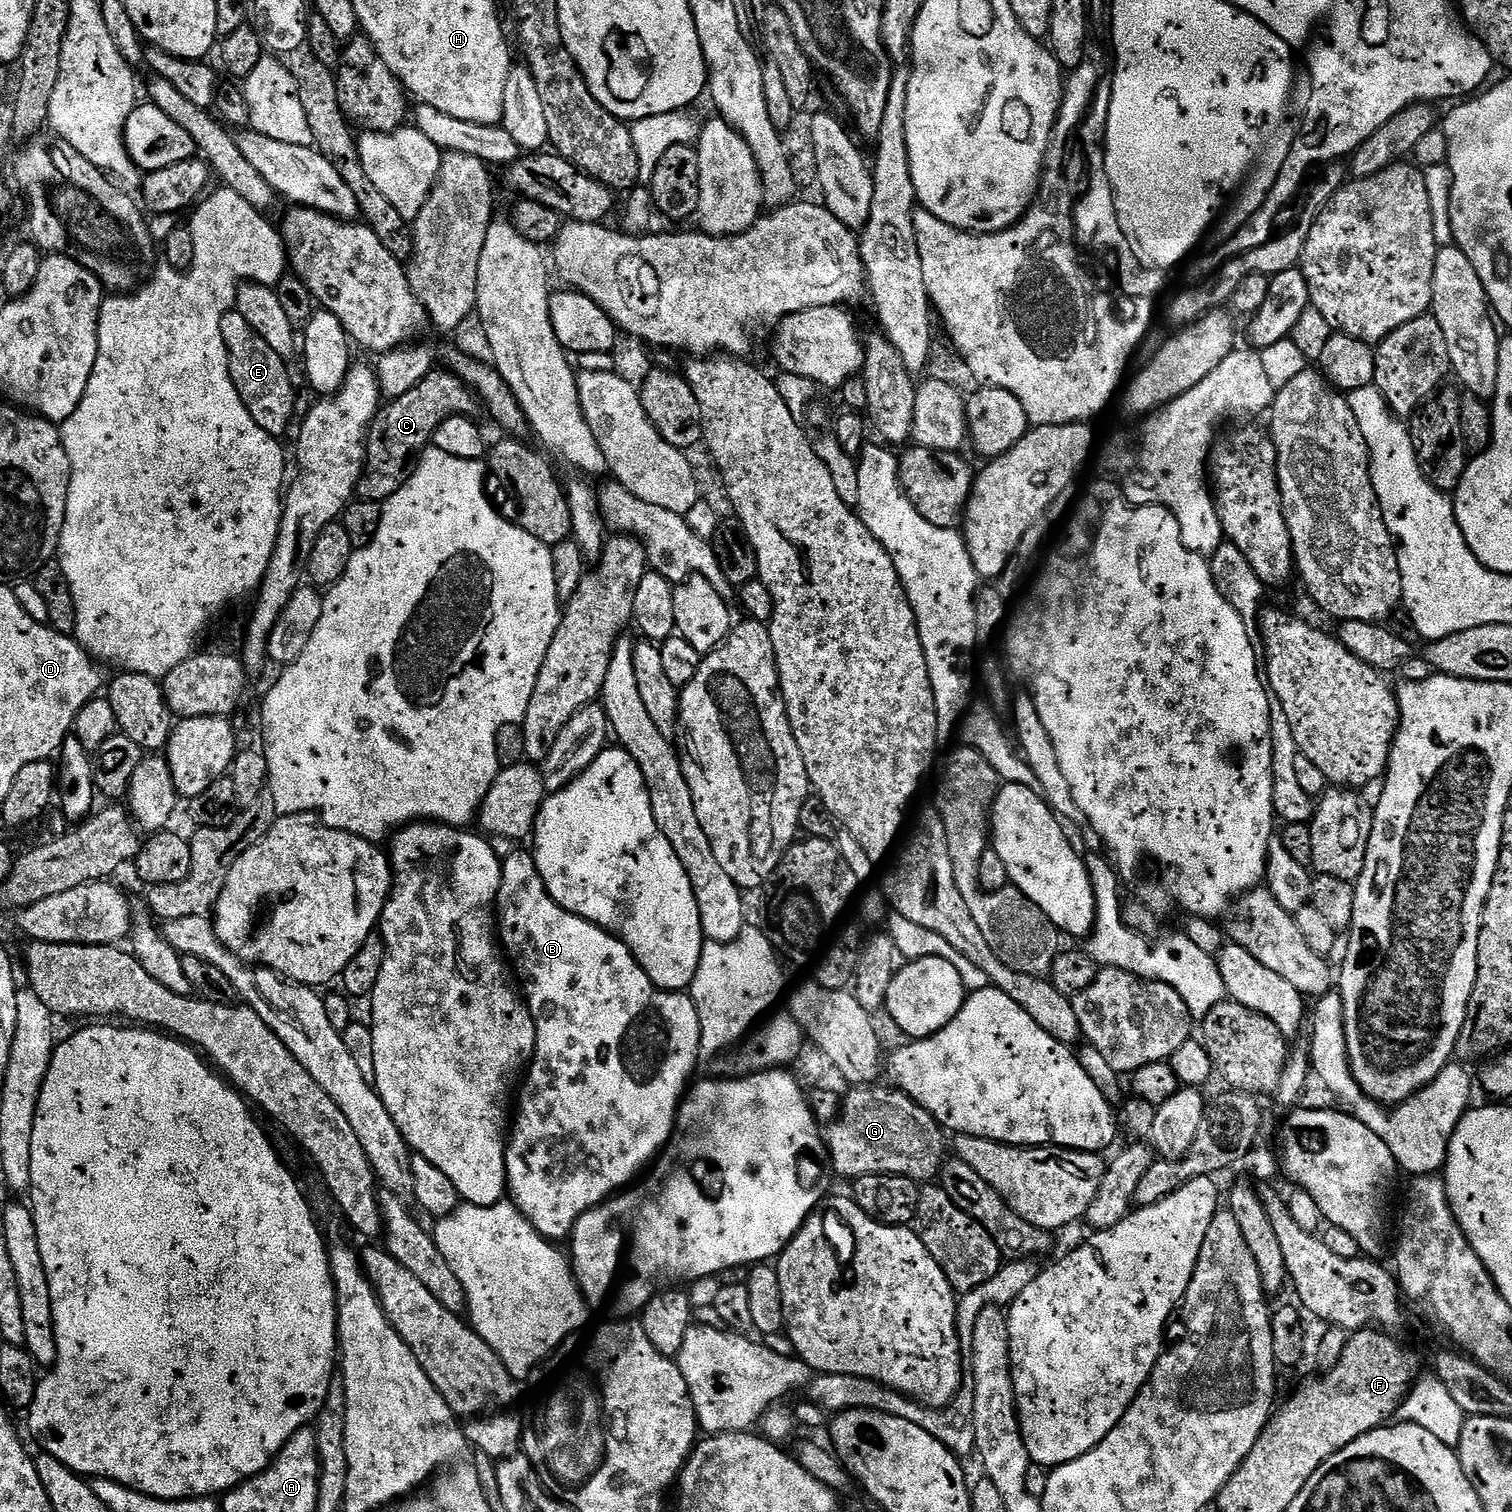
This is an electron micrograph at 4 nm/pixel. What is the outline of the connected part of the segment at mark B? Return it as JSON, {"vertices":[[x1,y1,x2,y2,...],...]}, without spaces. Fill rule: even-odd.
{"vertices":[[531,851,512,852,508,857,505,855,500,869,502,878,500,879,500,889,496,895,498,940,511,967,514,970,516,967,517,972,520,973,518,984,536,1023,536,1052,527,1065,526,1075,523,1077,522,1087,519,1089,520,1096,518,1092,518,1103,514,1108,514,1123,511,1125,510,1135,507,1137,504,1149,506,1192,511,1203,515,1204,518,1211,530,1221,534,1230,538,1230,547,1240,567,1241,571,1237,573,1226,584,1212,589,1208,596,1208,597,1205,617,1195,621,1190,627,1189,633,1183,631,1180,640,1171,643,1173,659,1157,668,1141,671,1140,680,1105,686,1095,686,1089,689,1087,688,1079,691,1078,692,1071,698,1068,700,1059,698,1010,694,1006,691,995,684,992,661,992,659,988,656,988,654,982,650,982,646,970,642,970,642,966,638,966,634,954,617,936,612,936,605,928,590,923,586,918,570,914,565,908,558,906,558,902,554,902,554,898,550,898,550,894,538,874,536,859,532,857]]}

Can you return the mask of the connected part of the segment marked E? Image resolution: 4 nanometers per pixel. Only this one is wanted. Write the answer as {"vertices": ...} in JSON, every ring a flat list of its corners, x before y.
{"vertices":[[238,311,227,312,222,318,222,338,228,351,228,365,234,386,246,406,250,416,266,434,280,438,292,424,292,415,296,412,296,388,292,385,292,376,288,373,285,357,274,354,270,346,266,346,266,338,262,338,242,318]]}

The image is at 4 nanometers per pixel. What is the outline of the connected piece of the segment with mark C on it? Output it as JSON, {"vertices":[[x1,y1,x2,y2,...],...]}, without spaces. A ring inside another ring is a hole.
{"vertices":[[443,371,429,372,414,390,406,390,406,394,389,399,372,419,368,427,366,467,360,478,359,499,383,502,392,497,404,485,414,457,433,443,440,424,449,416,471,417,472,411,478,408,476,393,455,372]]}

